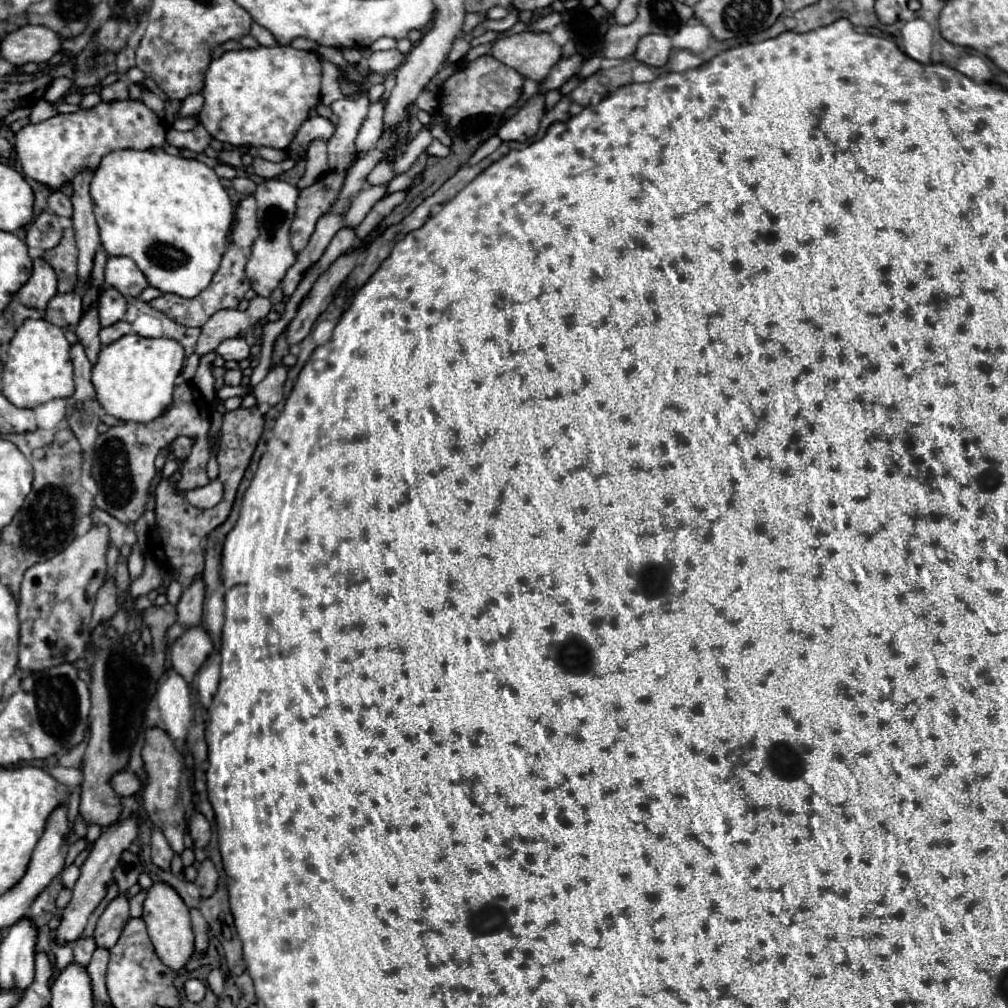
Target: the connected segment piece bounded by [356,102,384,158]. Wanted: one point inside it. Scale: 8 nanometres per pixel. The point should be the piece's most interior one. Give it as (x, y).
(372, 126)

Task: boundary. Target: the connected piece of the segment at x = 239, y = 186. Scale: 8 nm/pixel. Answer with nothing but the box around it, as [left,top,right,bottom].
[232,176,256,194]

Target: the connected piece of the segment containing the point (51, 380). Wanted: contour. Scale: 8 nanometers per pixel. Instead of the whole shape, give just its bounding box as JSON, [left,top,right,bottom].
[2,320,74,408]

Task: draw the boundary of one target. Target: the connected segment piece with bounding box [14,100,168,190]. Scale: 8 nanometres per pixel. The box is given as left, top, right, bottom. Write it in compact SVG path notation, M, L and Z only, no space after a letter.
M114 100L102 102L90 110L78 110L74 114L58 114L50 120L28 124L16 134L16 154L22 170L28 178L34 178L52 190L60 190L74 180L76 174L94 170L102 158L114 150L152 150L166 146L166 122L156 116L140 100Z

